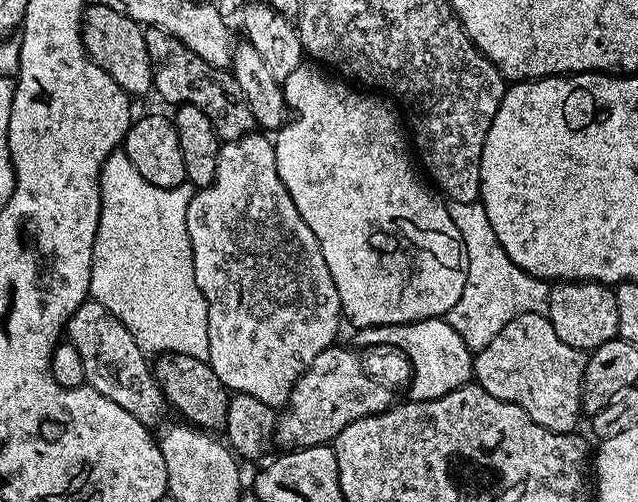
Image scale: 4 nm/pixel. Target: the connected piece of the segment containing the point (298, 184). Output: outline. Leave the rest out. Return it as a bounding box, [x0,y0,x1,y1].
[273,63,467,329]

